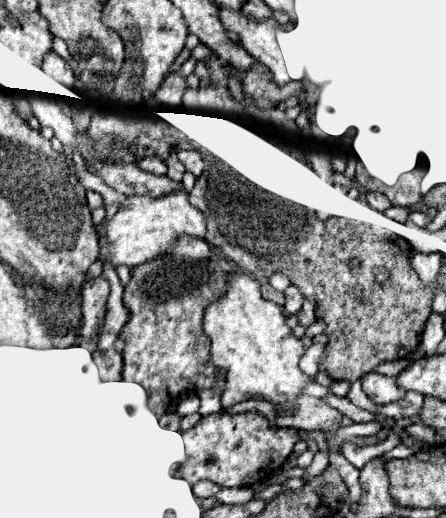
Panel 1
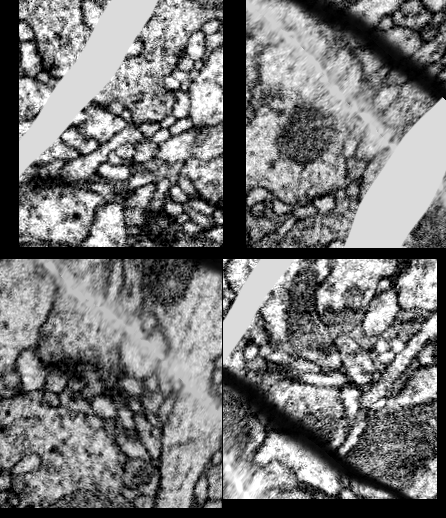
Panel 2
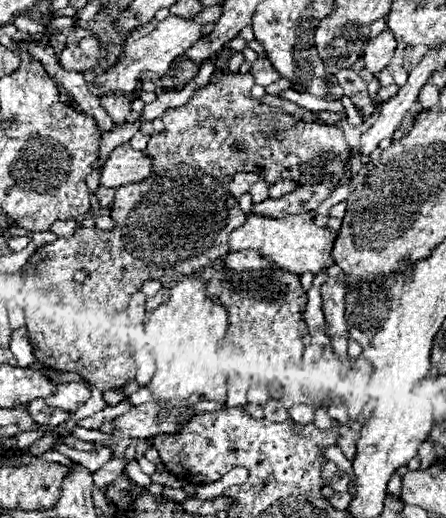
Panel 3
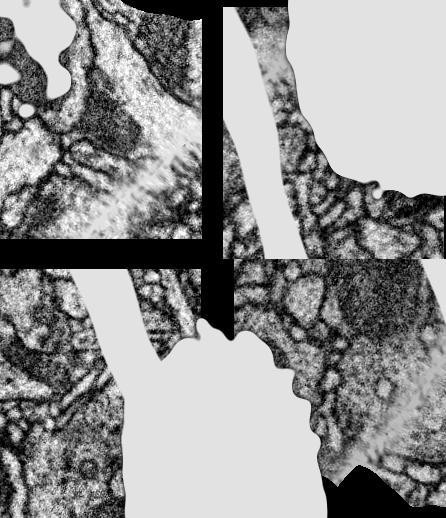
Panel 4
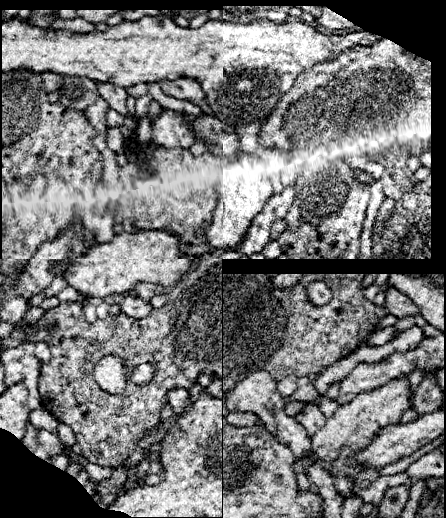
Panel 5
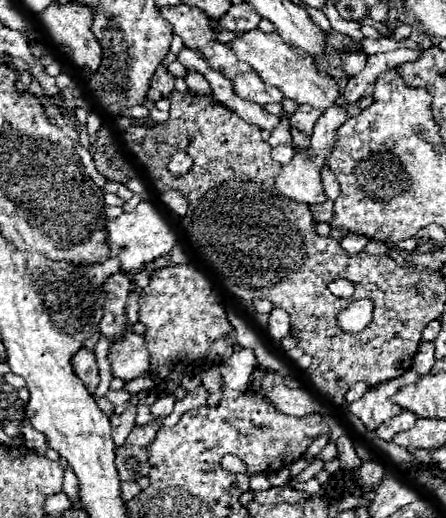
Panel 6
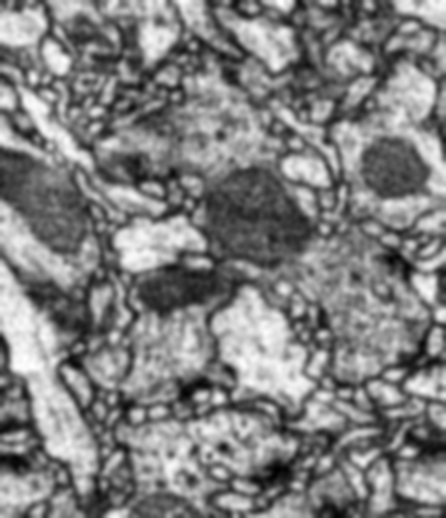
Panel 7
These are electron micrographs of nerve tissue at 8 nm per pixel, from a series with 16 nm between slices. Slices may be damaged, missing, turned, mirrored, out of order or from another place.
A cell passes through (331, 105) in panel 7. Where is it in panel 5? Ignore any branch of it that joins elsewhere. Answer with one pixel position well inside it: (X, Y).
(310, 417)

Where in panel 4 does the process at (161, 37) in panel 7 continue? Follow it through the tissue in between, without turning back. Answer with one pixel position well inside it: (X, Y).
(3, 369)

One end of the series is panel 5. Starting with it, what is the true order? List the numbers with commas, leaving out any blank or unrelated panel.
5, 6, 2, 4, 3, 1, 7

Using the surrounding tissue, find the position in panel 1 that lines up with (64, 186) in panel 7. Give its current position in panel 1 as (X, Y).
(61, 177)

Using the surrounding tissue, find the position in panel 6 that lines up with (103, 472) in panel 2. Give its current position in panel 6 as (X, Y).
(164, 465)

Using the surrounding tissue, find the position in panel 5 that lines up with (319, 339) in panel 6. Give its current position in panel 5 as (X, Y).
(104, 336)

